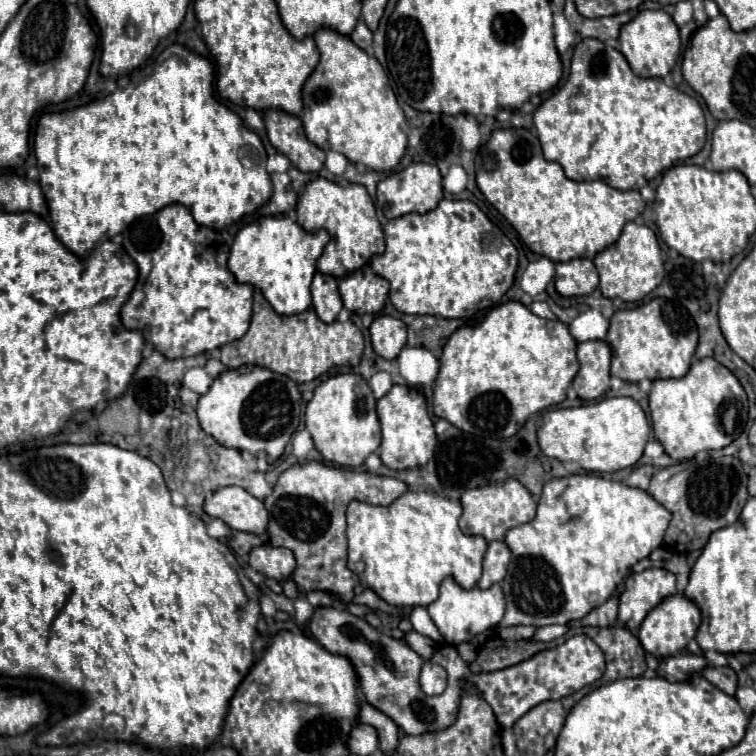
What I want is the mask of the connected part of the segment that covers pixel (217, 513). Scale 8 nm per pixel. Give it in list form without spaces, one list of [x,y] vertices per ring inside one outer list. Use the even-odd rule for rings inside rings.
[[[226,486],[216,490],[204,502],[204,512],[224,520],[228,526],[240,532],[264,534],[268,526],[268,512],[262,500],[240,486]]]

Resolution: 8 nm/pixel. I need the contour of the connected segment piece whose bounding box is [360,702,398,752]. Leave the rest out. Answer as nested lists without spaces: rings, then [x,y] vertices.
[[[360,702],[360,722],[376,728],[382,752],[390,752],[398,746],[398,726],[384,712],[376,710],[368,702]]]

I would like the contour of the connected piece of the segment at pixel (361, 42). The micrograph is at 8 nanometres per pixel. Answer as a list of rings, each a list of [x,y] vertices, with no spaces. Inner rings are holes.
[[[362,18],[358,20],[358,24],[356,24],[356,28],[352,30],[350,38],[352,38],[352,42],[354,42],[356,46],[360,46],[362,50],[370,50],[370,46],[372,46],[372,32],[366,28],[366,24],[364,24]]]

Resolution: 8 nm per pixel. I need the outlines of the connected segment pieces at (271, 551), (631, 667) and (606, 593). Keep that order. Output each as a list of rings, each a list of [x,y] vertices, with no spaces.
[[[264,544],[250,550],[250,566],[252,570],[274,580],[286,580],[292,574],[296,560],[288,548],[274,548],[272,544]]]
[[[622,626],[596,628],[592,638],[606,656],[606,676],[604,682],[614,682],[618,678],[636,678],[646,670],[644,648],[640,640]]]
[[[596,474],[550,478],[544,484],[534,520],[510,528],[506,534],[512,562],[506,578],[500,582],[506,596],[506,614],[500,626],[566,624],[568,620],[586,616],[592,608],[604,604],[612,596],[616,586],[628,576],[632,564],[650,556],[650,552],[662,544],[670,520],[670,512],[642,488],[632,488]]]

